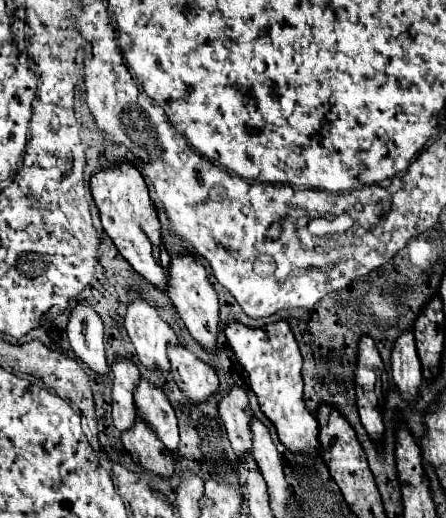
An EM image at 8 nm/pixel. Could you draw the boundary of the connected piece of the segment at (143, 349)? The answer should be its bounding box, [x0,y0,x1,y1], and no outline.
[124,295,178,371]

